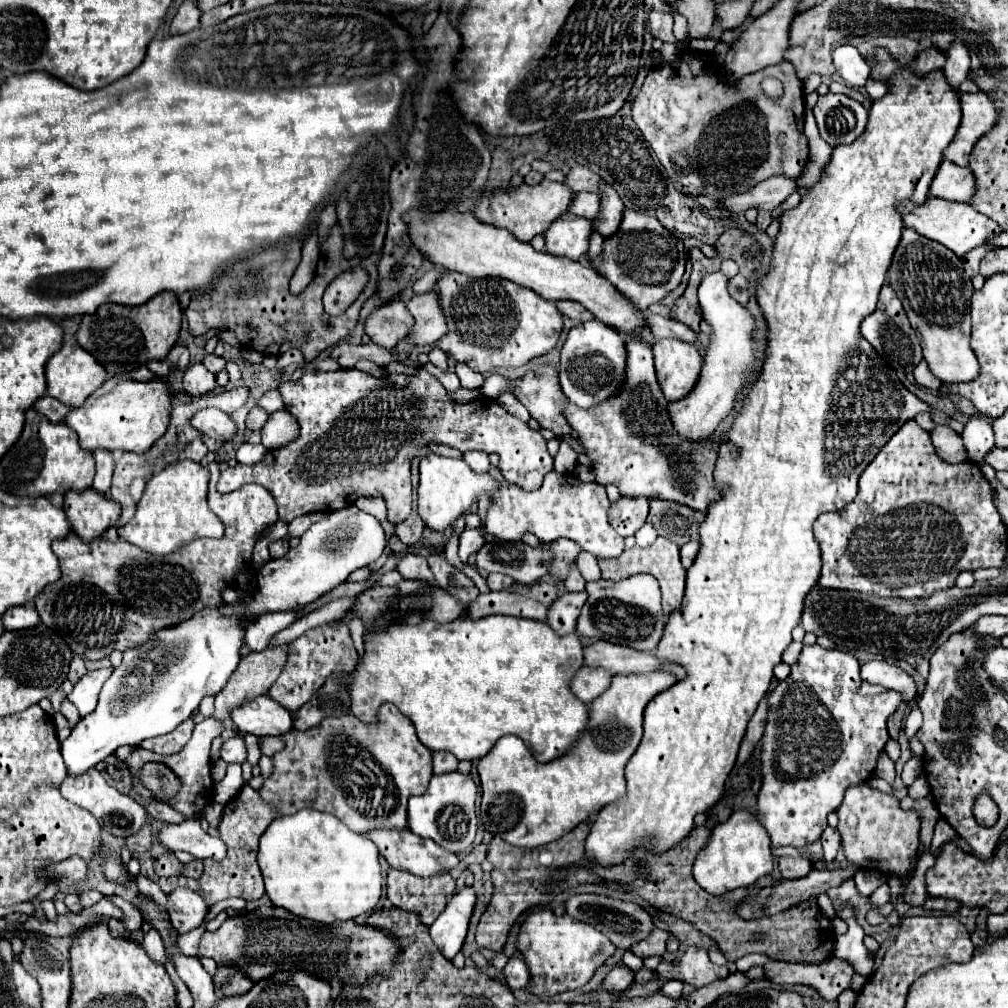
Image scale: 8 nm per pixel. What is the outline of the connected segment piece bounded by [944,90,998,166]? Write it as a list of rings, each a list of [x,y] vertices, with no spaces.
[[[978,90],[976,94],[960,92],[960,106],[962,122],[952,144],[944,150],[944,158],[958,166],[968,166],[970,152],[978,138],[982,138],[986,130],[996,126],[998,110],[994,106],[994,100],[982,90]]]

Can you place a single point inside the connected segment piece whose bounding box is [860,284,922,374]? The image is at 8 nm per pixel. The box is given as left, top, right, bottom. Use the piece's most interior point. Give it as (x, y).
(887, 328)

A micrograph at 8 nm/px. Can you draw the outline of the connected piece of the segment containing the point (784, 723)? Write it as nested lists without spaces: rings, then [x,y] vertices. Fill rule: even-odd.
[[[818,644],[804,646],[798,662],[786,680],[768,694],[768,716],[760,750],[762,786],[756,798],[756,818],[768,830],[772,848],[806,846],[820,838],[826,828],[826,816],[842,804],[846,788],[862,784],[872,776],[878,754],[888,742],[886,720],[902,702],[902,694],[886,690],[878,696],[862,696],[858,660],[840,650],[824,650]]]

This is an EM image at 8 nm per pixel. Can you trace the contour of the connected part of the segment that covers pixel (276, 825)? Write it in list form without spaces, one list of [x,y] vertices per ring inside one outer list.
[[[310,808],[298,810],[292,816],[280,816],[266,828],[260,838],[258,864],[266,882],[266,894],[274,906],[286,908],[302,918],[310,918],[322,924],[354,920],[366,912],[372,912],[382,894],[380,852],[374,842],[370,842],[368,836],[346,828],[336,816]]]

